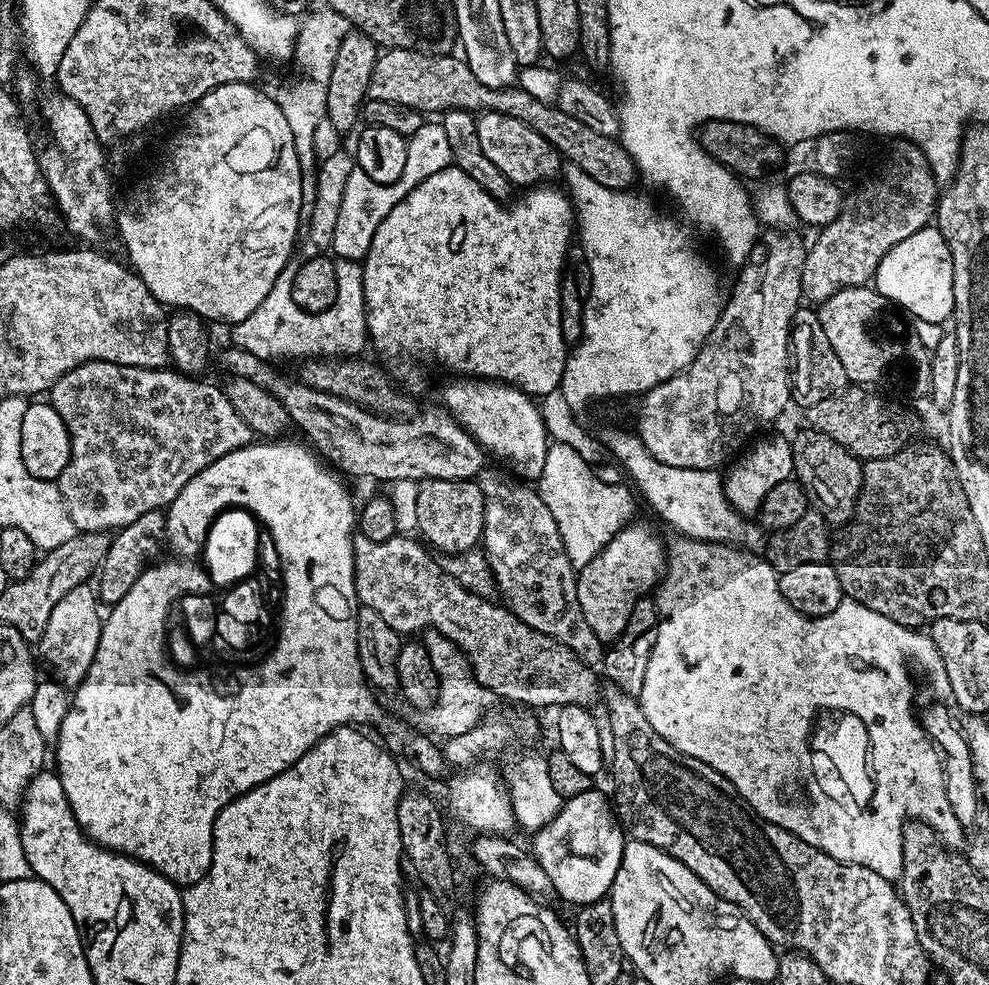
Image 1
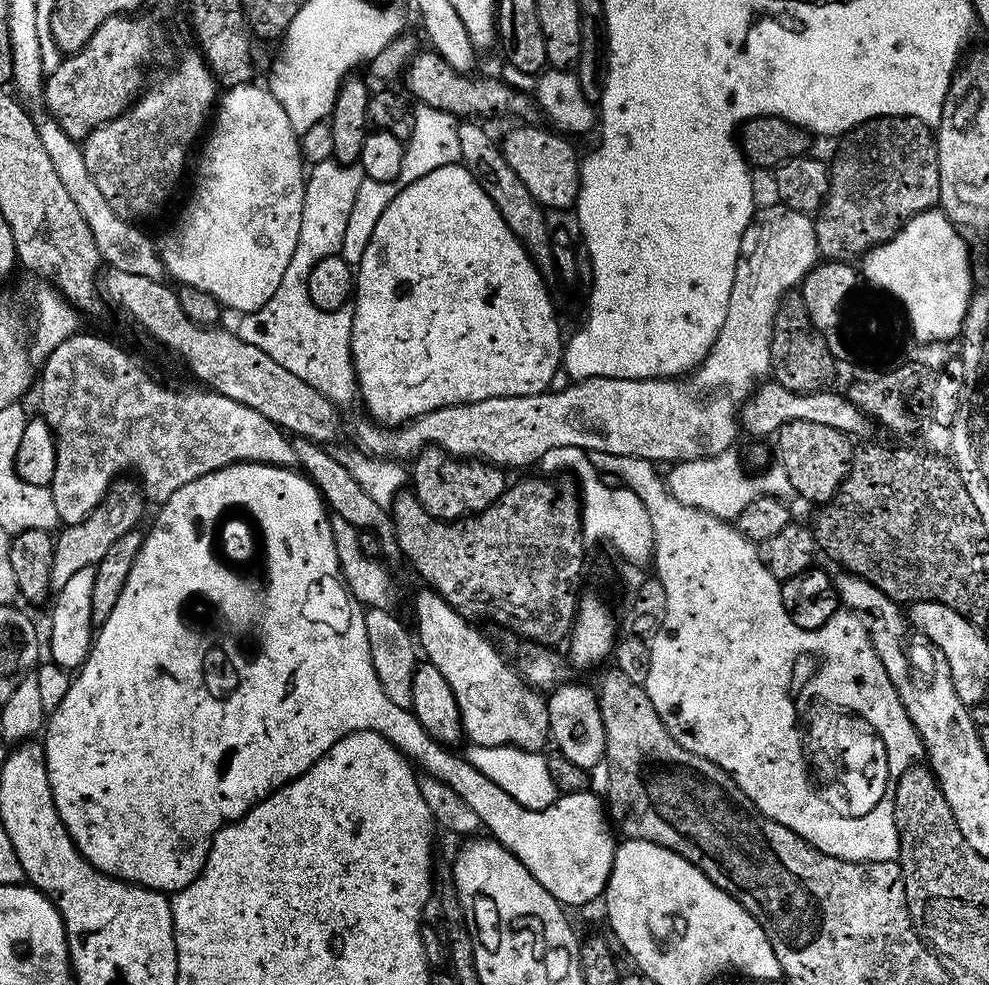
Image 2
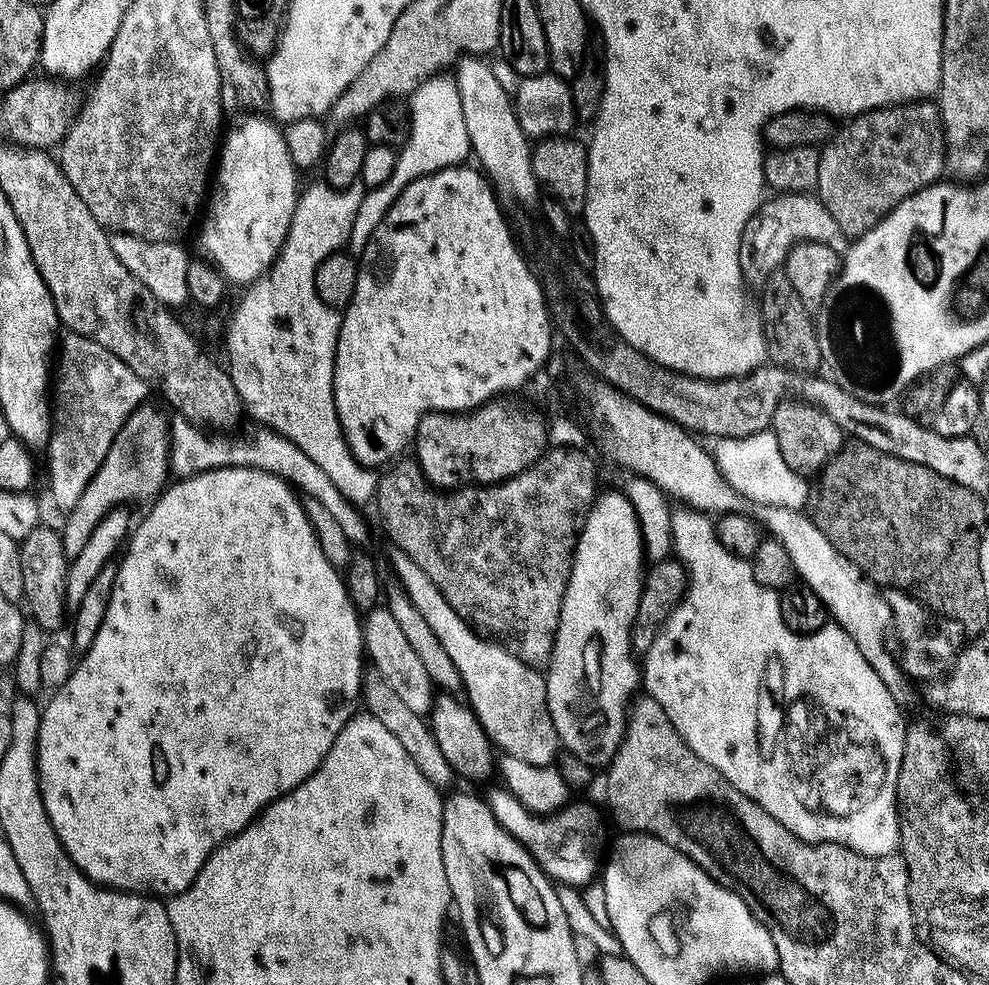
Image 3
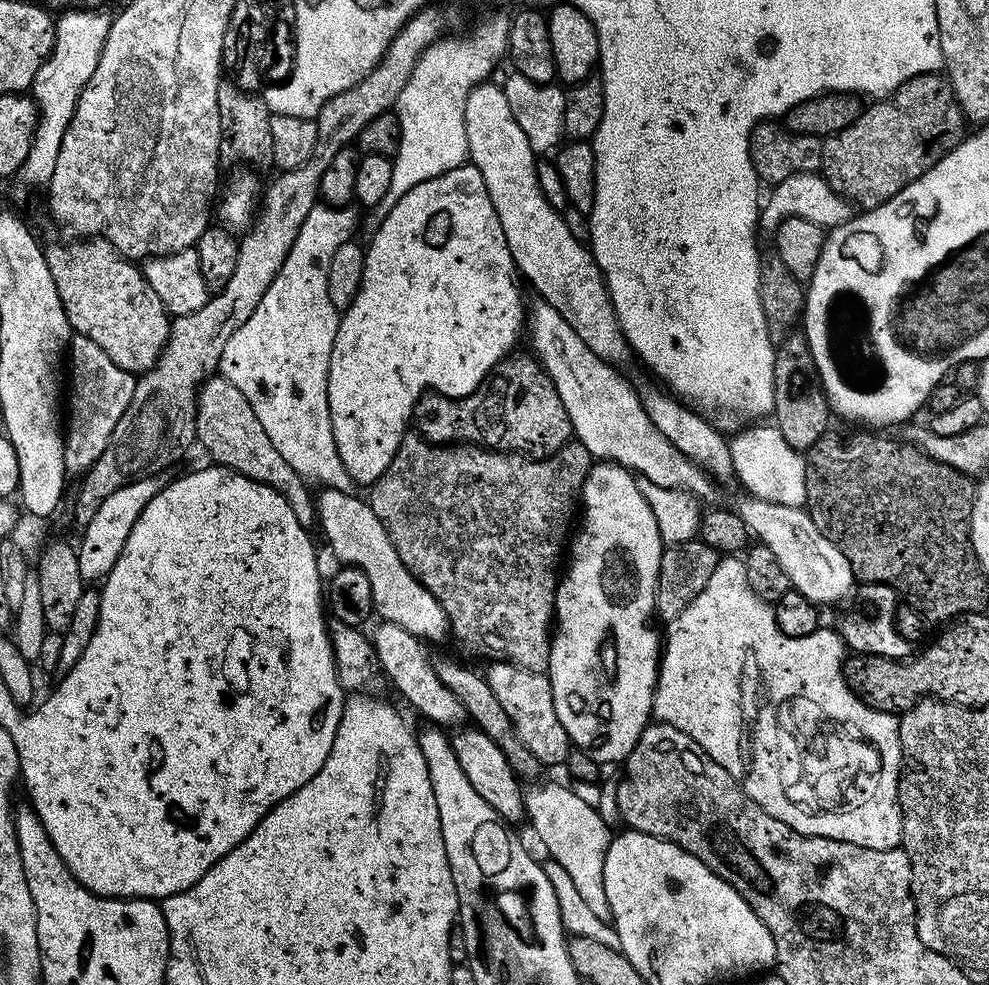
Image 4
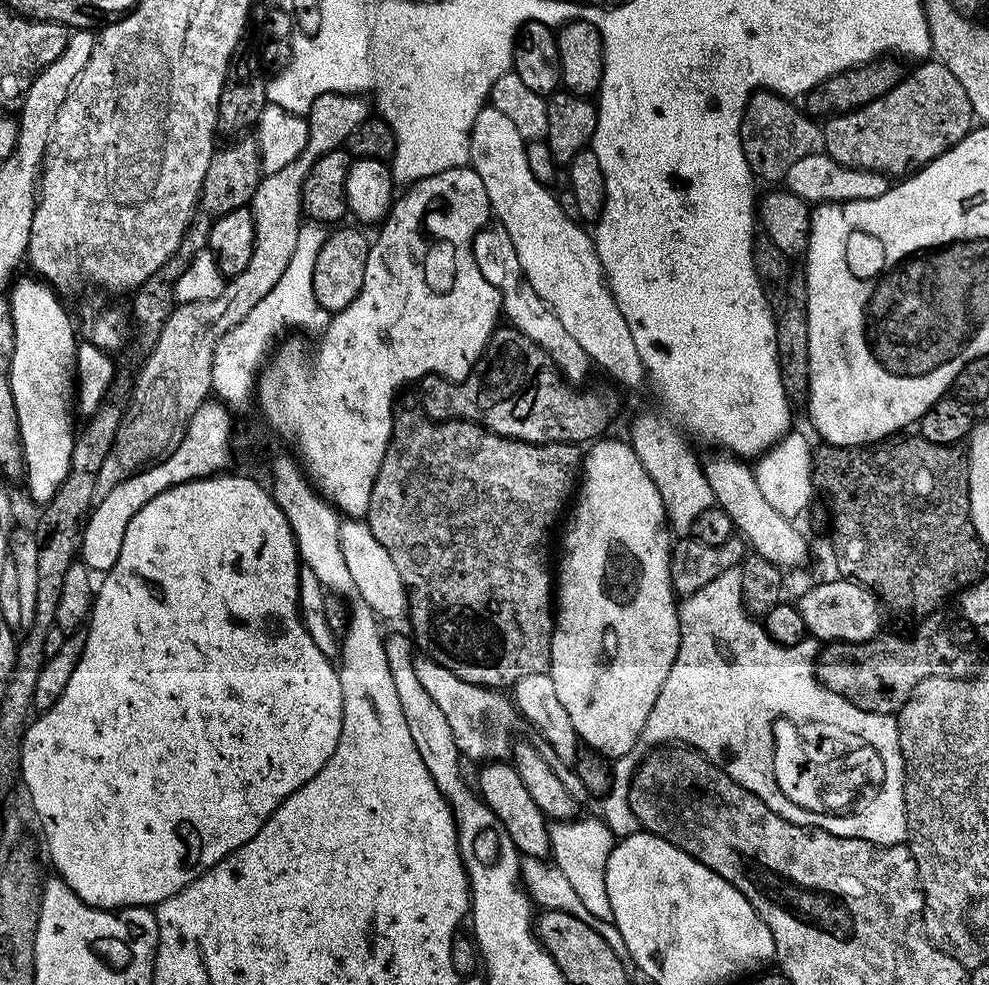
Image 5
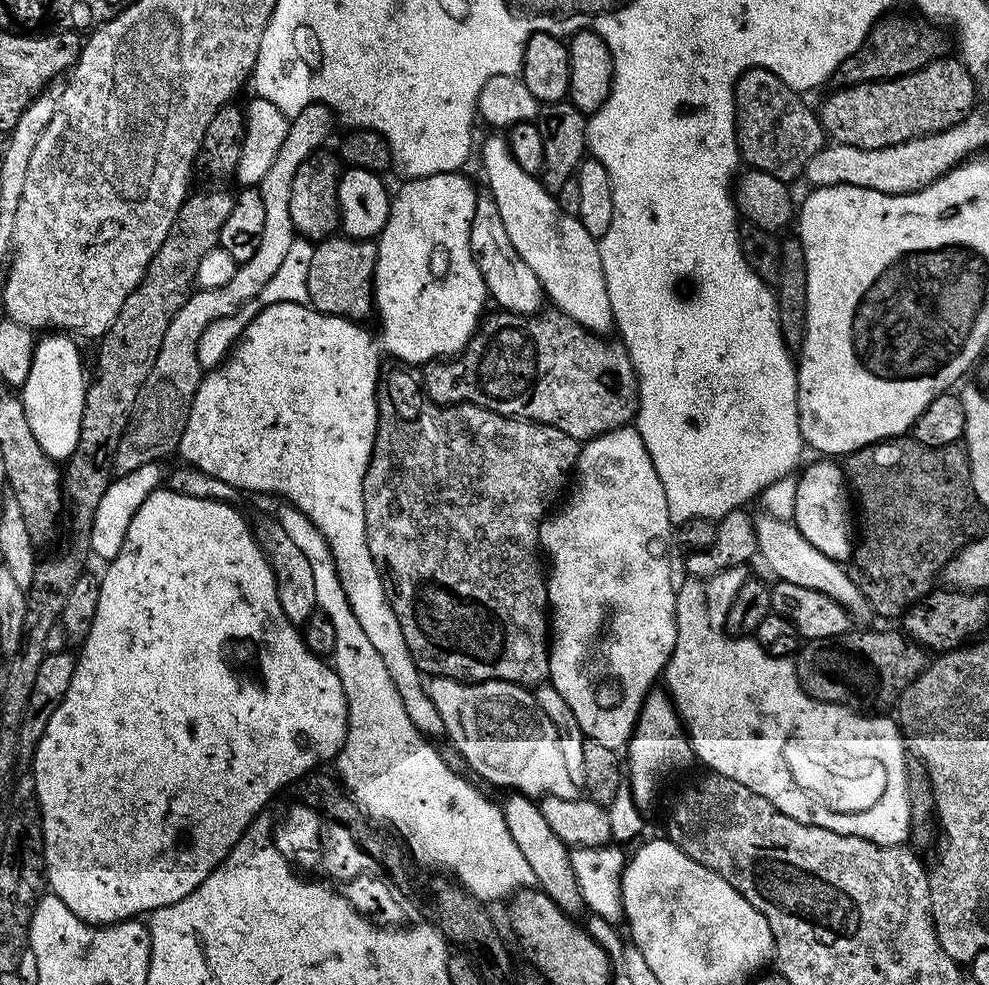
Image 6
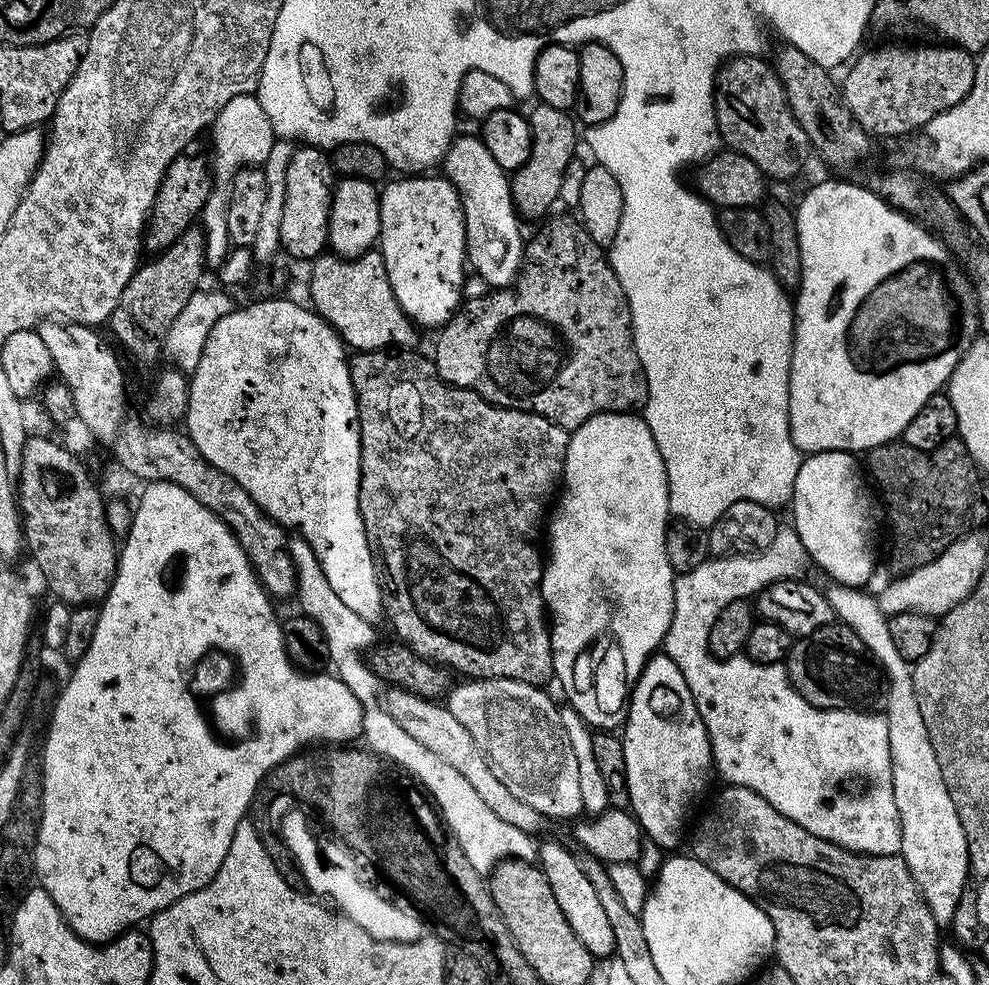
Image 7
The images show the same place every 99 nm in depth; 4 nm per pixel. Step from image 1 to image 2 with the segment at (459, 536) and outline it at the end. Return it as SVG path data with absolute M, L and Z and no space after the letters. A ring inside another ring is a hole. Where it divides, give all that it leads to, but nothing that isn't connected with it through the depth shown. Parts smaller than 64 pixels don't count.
M429 446L411 461L410 488L431 516L455 522L466 516L475 516L477 512L485 512L504 493L504 475L503 467L475 458L449 456L441 448Z

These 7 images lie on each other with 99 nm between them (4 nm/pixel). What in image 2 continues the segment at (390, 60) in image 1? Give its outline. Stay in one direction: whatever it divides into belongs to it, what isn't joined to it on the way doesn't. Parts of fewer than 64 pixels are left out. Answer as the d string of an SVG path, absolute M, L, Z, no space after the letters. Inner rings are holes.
M417 51L412 57L402 81L413 101L450 113L457 118L484 118L480 116L513 116L516 122L532 122L538 116L535 99L529 93L505 84L500 78L483 80L482 77L454 70L437 52Z

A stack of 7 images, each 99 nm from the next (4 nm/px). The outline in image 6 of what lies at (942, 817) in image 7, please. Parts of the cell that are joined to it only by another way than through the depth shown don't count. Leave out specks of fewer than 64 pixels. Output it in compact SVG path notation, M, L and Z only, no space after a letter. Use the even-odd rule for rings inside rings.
M765 514L758 516L754 520L756 550L759 559L764 559L765 566L773 572L776 580L794 582L794 586L806 586L806 590L818 590L834 598L834 602L838 602L843 608L847 608L853 617L869 615L868 599L864 597L863 587L857 583L851 571L848 573L844 569L845 565L841 561L826 558L822 550L814 550L814 546L810 546L810 542L802 538L795 524L779 521L778 518Z

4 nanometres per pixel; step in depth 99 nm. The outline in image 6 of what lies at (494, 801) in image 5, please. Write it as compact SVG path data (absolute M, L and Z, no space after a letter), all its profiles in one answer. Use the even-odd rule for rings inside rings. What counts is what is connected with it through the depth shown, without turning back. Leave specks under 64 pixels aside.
M509 791L505 796L508 797L502 800L502 807L506 826L514 842L518 842L518 850L522 850L522 858L526 858L526 866L530 866L539 891L551 898L563 912L576 914L576 911L583 909L585 905L574 868L571 866L569 845L564 844L558 834L554 834L554 829L547 824L539 803L533 797L513 791Z

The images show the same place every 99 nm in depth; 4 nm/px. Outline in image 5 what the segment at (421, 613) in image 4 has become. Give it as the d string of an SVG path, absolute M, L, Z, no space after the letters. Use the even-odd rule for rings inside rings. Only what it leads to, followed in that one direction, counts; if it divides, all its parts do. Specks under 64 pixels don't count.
M344 518L340 522L338 542L342 542L342 554L346 558L346 566L350 569L350 578L354 578L354 586L358 594L376 613L381 621L396 620L408 611L408 594L402 578L398 578L398 570L394 567L394 558L386 554L382 542L370 534L370 526L360 518Z

